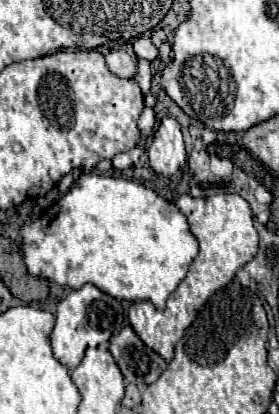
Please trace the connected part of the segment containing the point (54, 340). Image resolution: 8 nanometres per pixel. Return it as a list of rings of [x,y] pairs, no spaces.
[[[87,283],[83,285],[81,289],[77,291],[71,291],[59,305],[57,305],[57,321],[55,321],[55,327],[53,327],[53,333],[51,333],[51,347],[53,347],[53,355],[55,359],[65,365],[67,369],[75,369],[81,359],[83,359],[83,353],[87,349],[87,329],[89,329],[89,321],[87,321],[87,305],[91,301],[109,301],[109,337],[113,335],[113,331],[117,327],[121,327],[125,315],[123,315],[123,307],[117,299],[113,299],[111,295],[99,291],[95,285]]]

